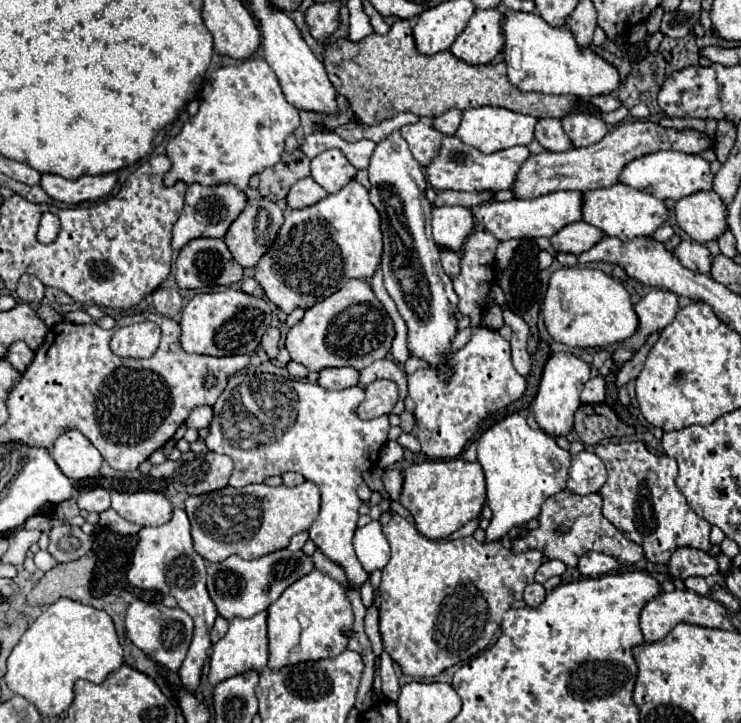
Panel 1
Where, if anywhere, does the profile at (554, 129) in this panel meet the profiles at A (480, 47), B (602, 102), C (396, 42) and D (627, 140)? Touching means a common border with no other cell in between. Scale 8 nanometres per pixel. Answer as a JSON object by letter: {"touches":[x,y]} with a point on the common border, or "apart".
{"A":"apart","B":"apart","C":{"touches":[549,117]},"D":{"touches":[558,151]}}

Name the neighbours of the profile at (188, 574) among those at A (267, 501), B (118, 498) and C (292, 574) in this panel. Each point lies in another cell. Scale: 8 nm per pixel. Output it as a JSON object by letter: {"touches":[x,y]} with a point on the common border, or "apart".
{"A":{"touches":[192,539]},"B":{"touches":[160,525]},"C":{"touches":[208,591]}}

